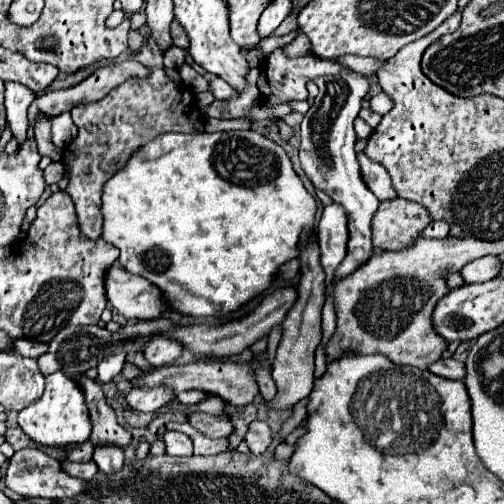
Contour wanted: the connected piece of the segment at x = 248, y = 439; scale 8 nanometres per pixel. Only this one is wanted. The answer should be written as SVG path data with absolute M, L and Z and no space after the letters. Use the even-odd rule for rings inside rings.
M255 419L253 423L249 423L249 429L247 429L243 439L249 445L253 455L261 455L271 443L271 429L267 427L265 421L257 421Z

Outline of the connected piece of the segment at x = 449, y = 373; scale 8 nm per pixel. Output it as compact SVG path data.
M453 357L439 359L437 363L429 365L429 371L447 379L463 379L465 377L465 365Z

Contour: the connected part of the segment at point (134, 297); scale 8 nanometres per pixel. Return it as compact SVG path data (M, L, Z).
M117 265L109 267L105 283L107 283L105 289L107 289L109 303L117 309L119 315L123 315L127 319L157 319L165 311L169 311L169 307L165 305L165 299L163 299L163 293L161 293L159 287L155 287L149 281L145 281L143 277L127 273L123 267L117 267Z

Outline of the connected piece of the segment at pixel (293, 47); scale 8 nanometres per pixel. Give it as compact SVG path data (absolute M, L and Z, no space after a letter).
M299 31L297 37L289 45L283 47L285 57L301 57L301 55L309 55L309 53L311 53L311 41L303 31Z

